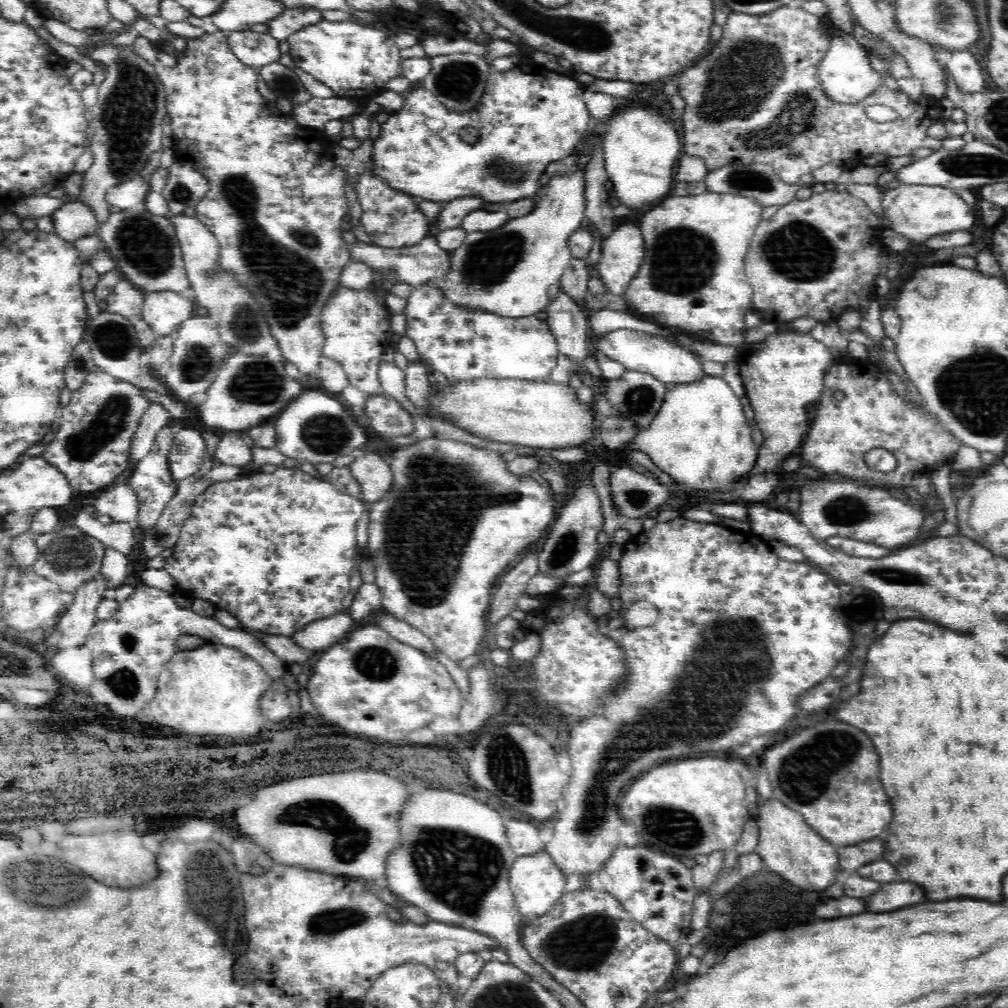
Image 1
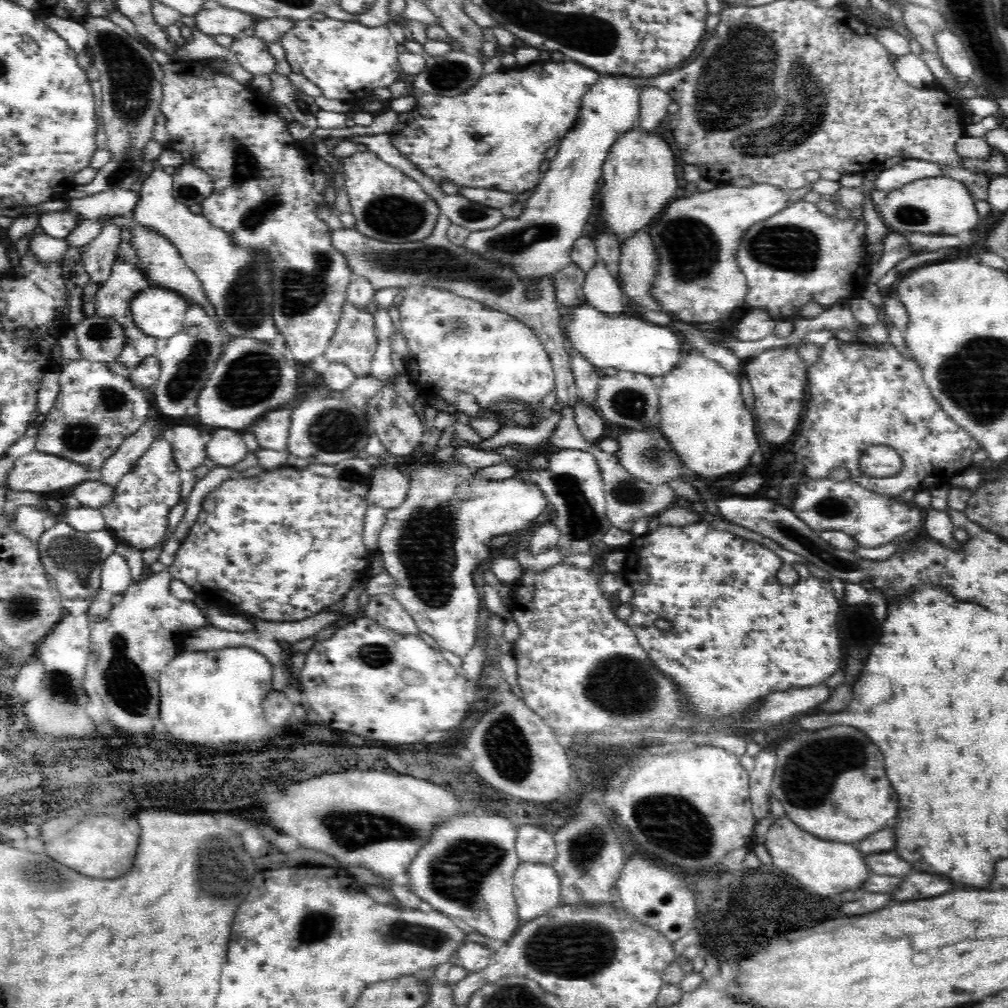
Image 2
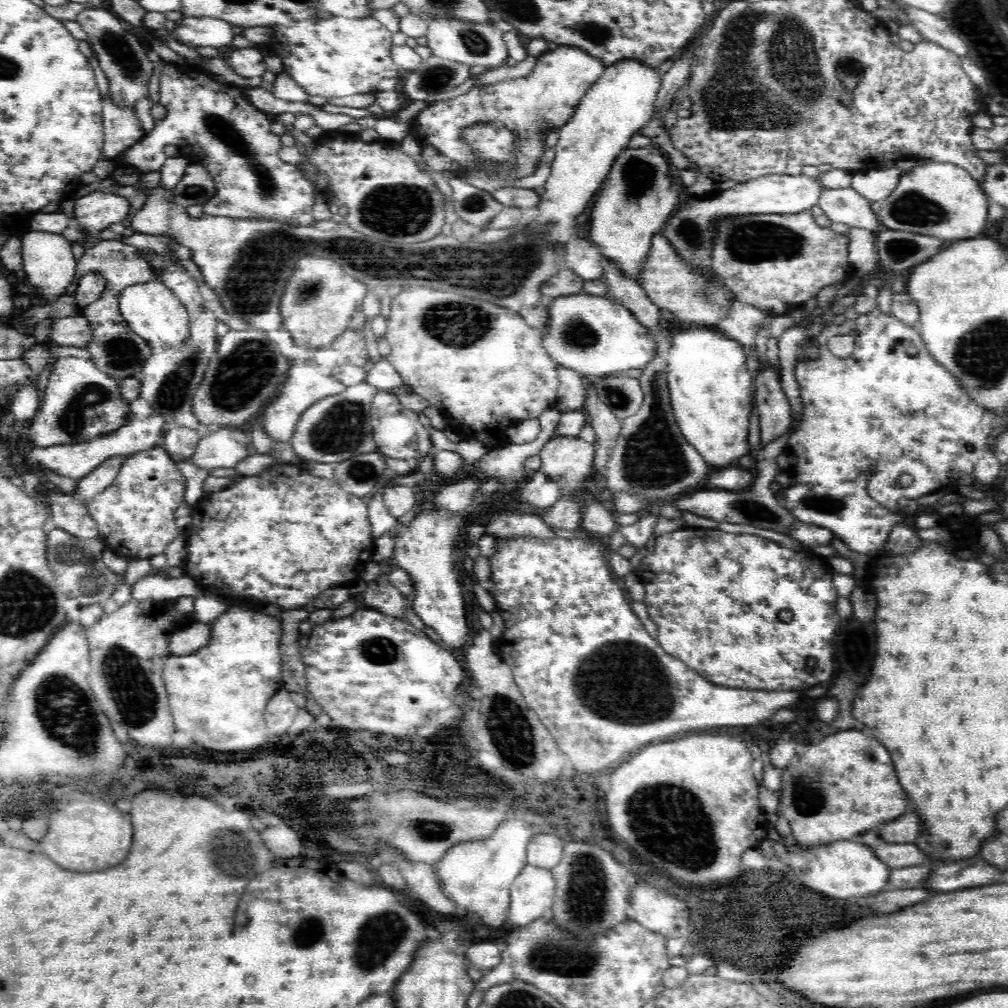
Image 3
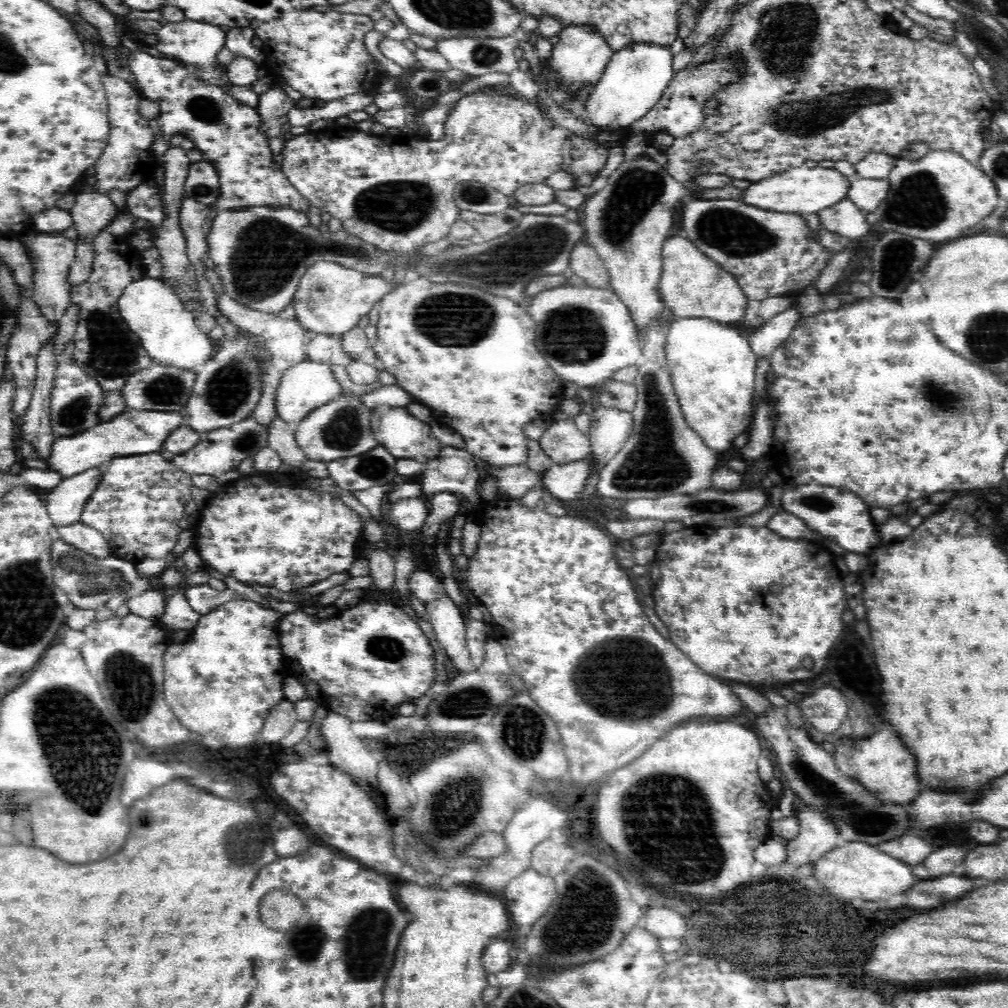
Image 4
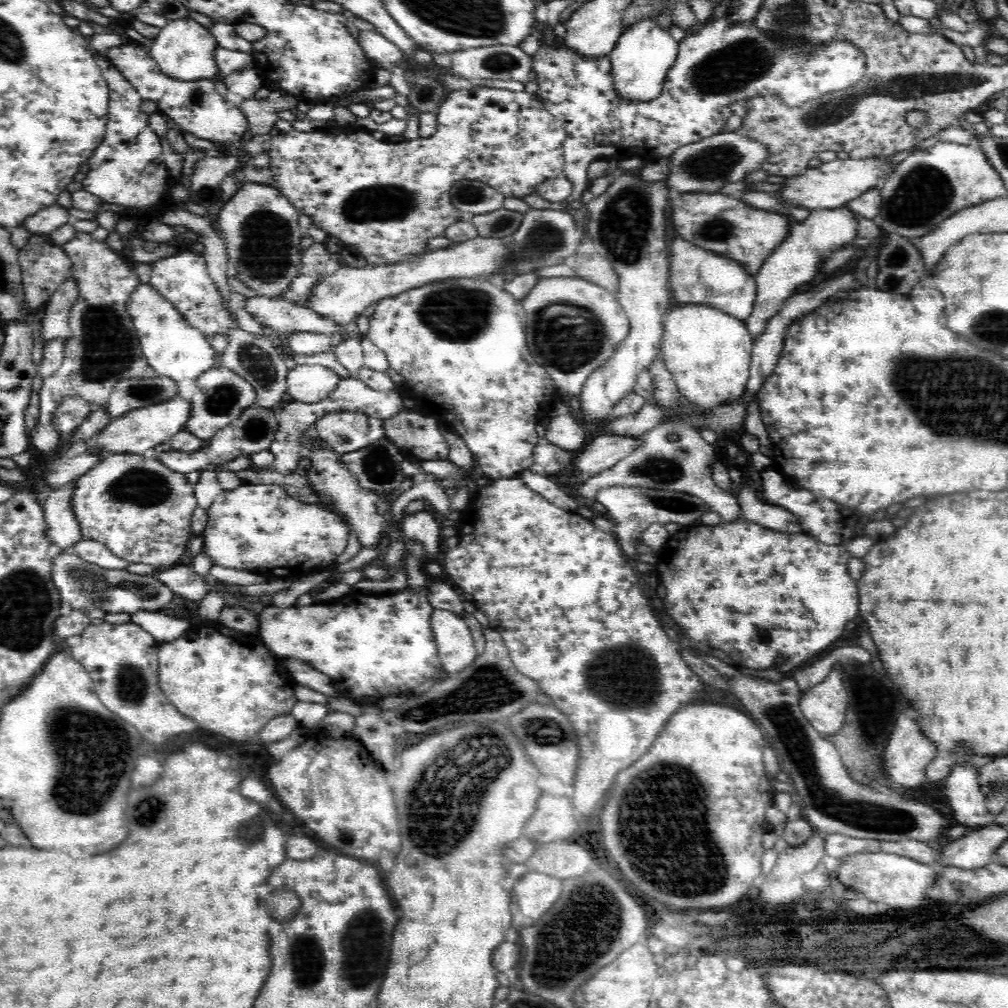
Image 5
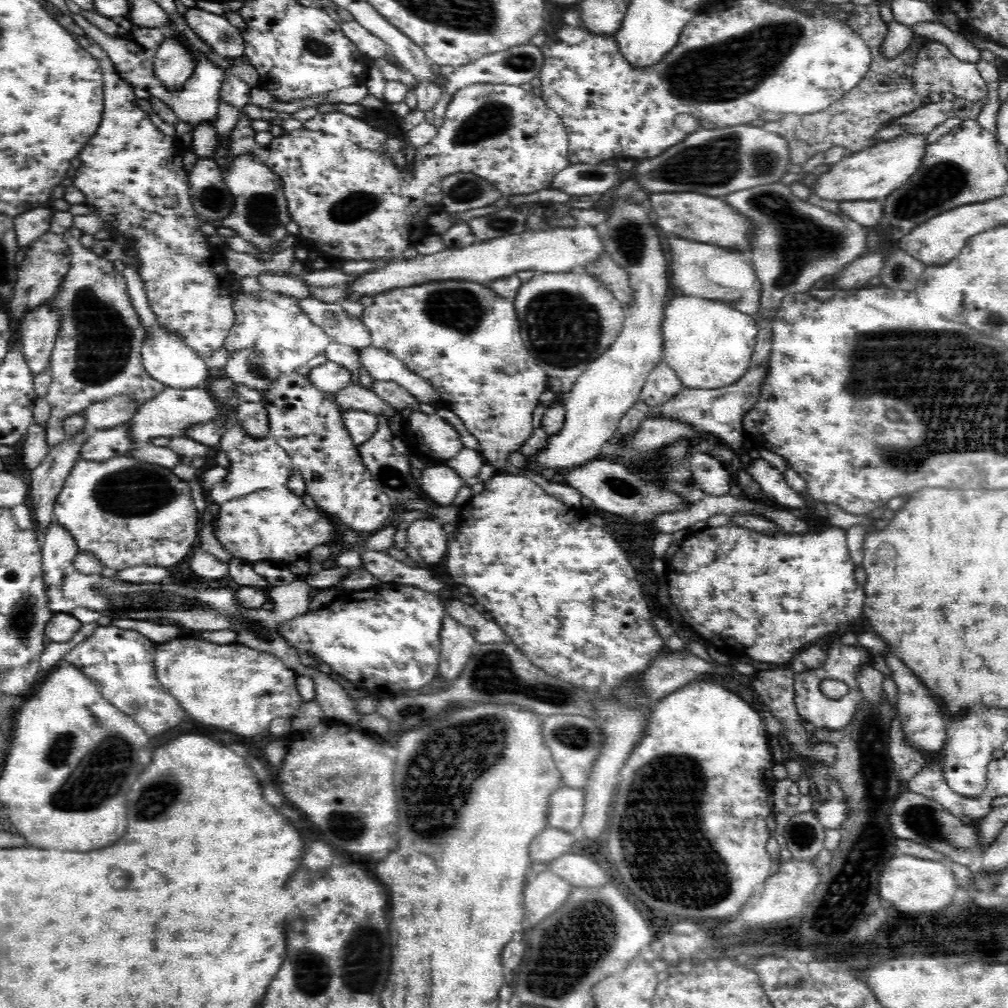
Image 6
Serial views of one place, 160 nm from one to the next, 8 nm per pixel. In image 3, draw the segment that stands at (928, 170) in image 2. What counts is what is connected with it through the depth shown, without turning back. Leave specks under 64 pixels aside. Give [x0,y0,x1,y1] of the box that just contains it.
[851,158,922,203]

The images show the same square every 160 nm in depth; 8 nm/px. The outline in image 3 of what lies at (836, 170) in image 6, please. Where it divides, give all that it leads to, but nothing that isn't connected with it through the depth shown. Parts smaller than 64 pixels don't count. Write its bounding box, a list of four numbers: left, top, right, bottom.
[664,174,826,288]

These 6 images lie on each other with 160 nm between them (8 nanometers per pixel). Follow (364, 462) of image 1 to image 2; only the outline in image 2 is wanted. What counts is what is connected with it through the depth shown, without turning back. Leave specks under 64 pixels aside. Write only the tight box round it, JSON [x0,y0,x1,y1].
[366,461,407,509]

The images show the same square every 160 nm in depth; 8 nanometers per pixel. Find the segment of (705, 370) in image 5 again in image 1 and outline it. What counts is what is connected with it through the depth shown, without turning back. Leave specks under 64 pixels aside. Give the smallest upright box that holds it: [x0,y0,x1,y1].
[632,375,760,490]

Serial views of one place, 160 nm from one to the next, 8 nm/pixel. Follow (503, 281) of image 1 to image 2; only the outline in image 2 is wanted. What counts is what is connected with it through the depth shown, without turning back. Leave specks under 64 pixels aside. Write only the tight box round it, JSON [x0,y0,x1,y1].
[463,75,640,300]

